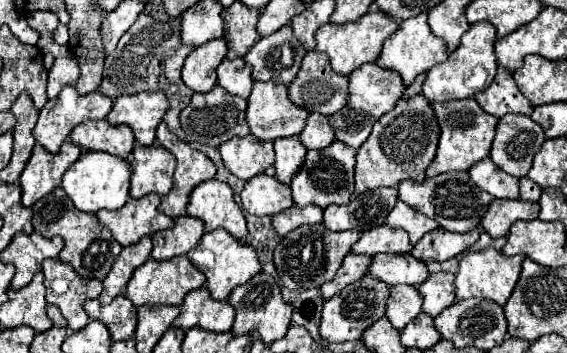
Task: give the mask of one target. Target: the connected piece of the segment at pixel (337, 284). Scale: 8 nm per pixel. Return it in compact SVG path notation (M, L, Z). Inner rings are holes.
M348 252L336 272L336 276L330 280L330 282L324 282L320 286L320 292L322 292L322 298L332 298L336 296L344 286L356 282L358 278L362 278L366 272L368 272L368 266L370 266L370 256L366 254L352 254Z

